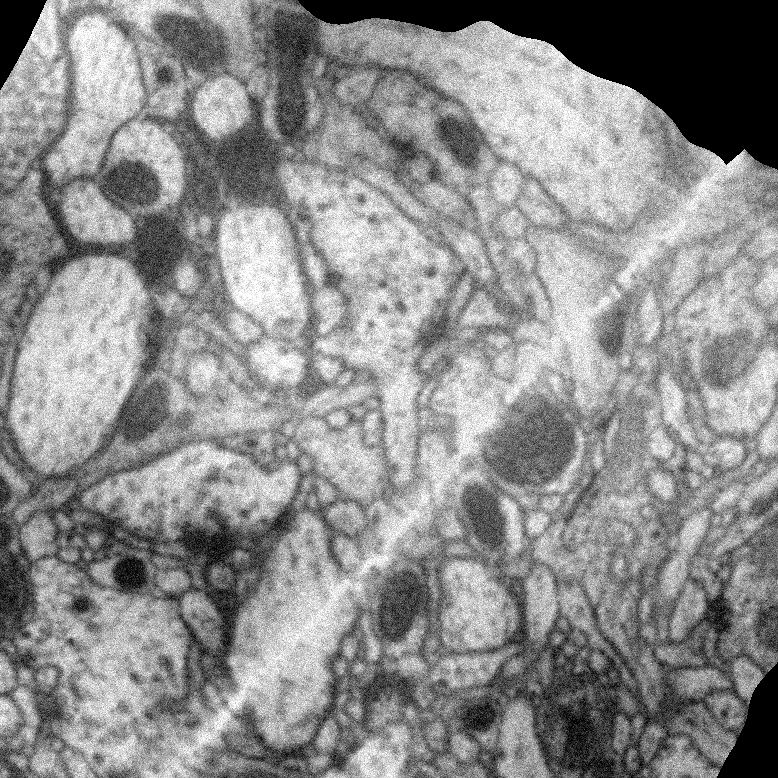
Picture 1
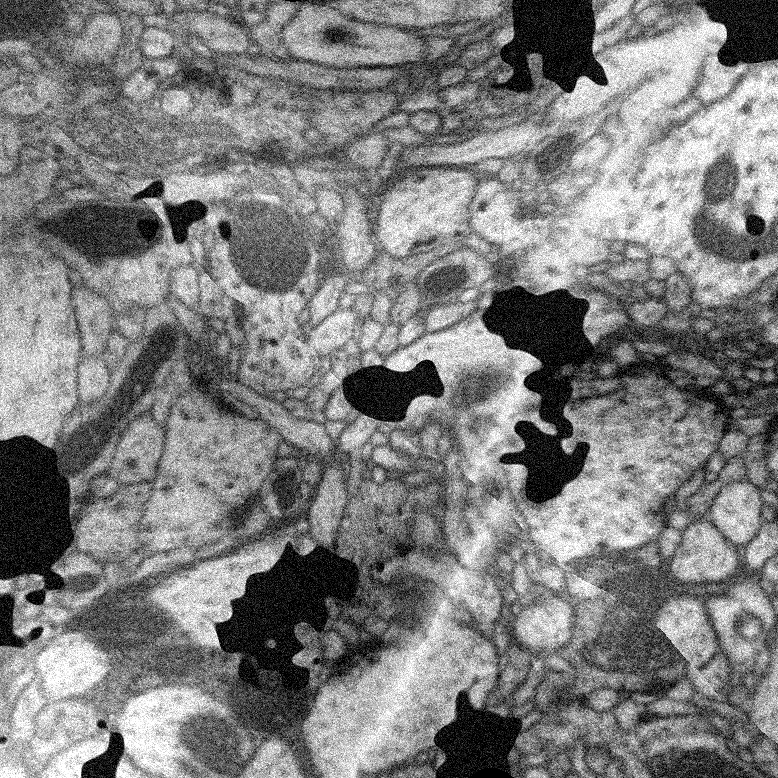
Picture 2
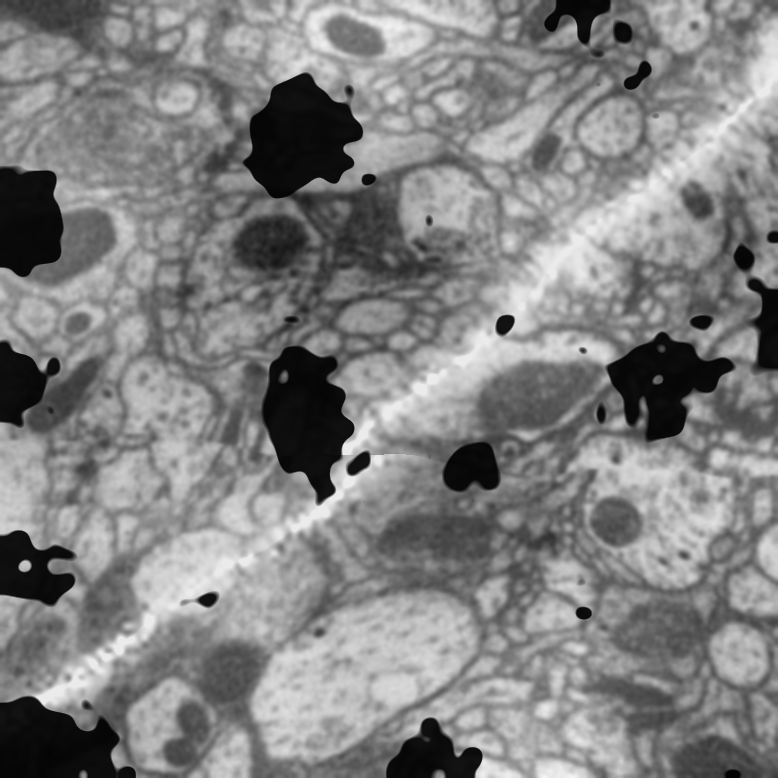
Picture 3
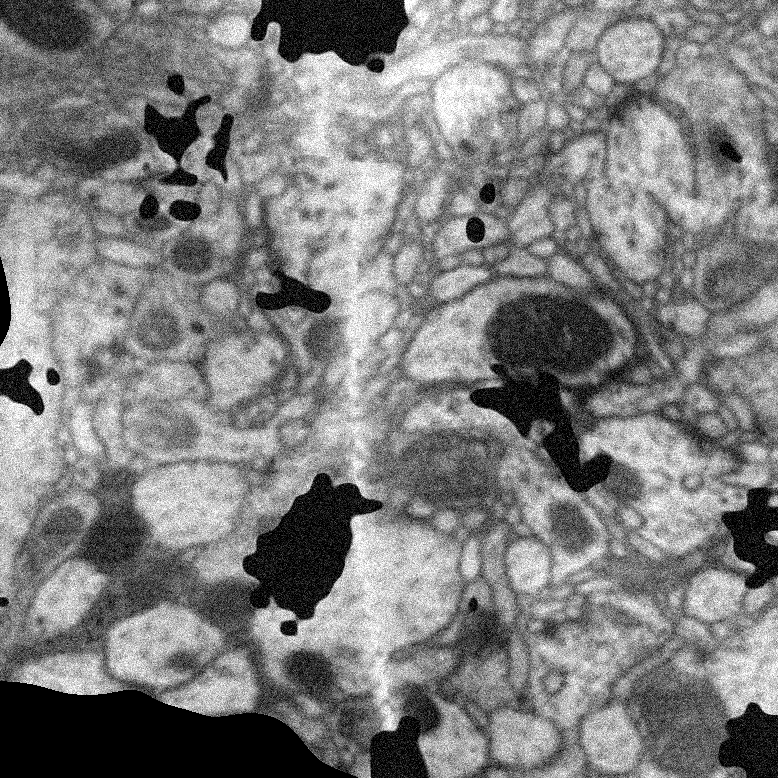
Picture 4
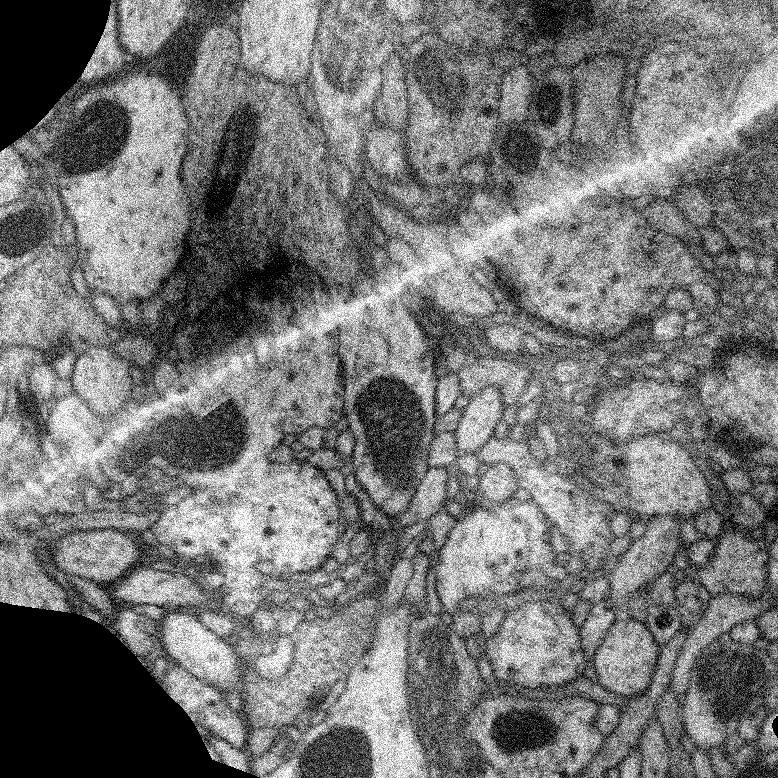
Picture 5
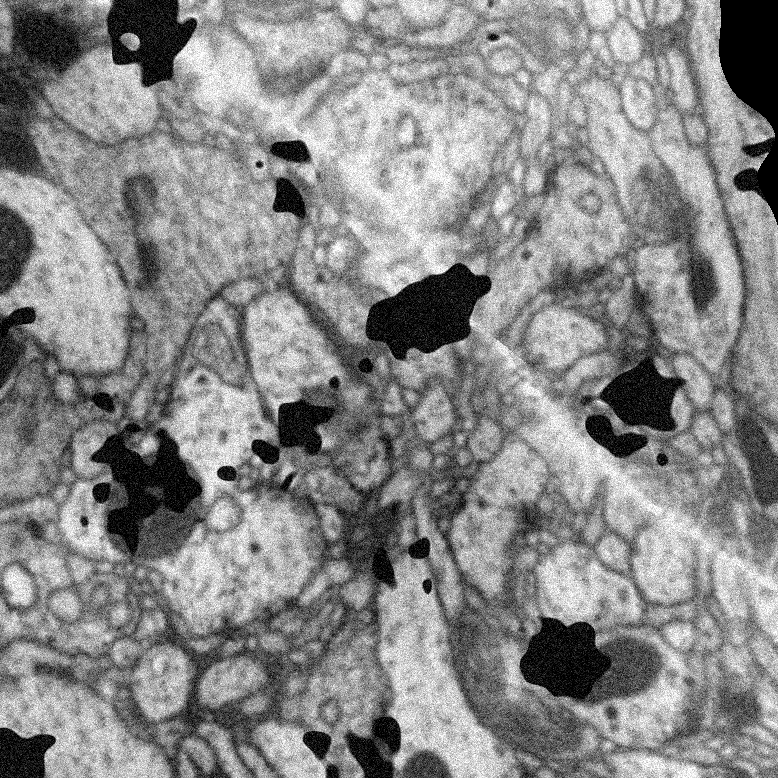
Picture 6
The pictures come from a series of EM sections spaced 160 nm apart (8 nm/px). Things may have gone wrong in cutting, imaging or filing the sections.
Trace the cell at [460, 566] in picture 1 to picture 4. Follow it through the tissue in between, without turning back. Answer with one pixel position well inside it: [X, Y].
[477, 109]

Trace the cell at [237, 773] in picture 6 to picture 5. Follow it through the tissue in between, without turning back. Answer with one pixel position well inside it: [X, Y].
[138, 630]

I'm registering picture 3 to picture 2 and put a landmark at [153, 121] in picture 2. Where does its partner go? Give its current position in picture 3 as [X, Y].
[155, 123]

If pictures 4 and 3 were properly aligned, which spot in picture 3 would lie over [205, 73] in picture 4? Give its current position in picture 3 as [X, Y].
[156, 142]

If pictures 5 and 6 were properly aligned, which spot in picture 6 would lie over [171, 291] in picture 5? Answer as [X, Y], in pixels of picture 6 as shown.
[139, 358]

